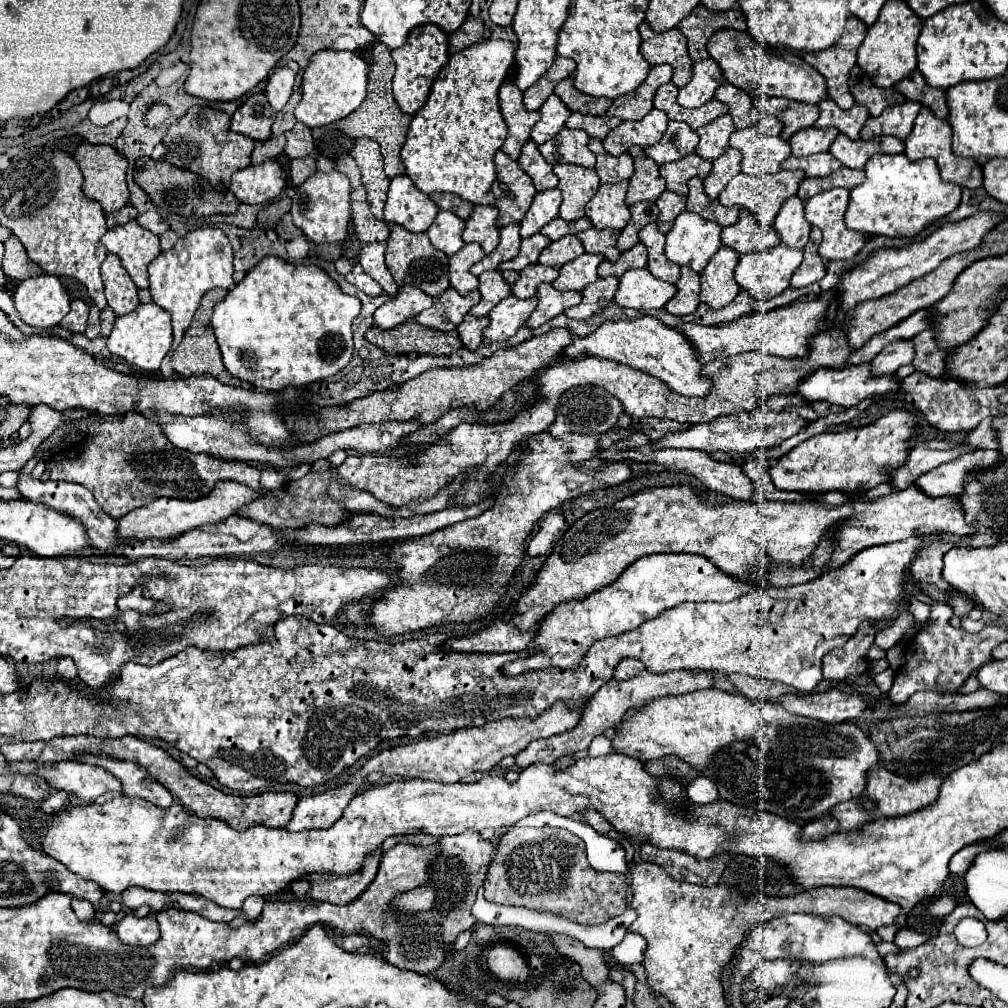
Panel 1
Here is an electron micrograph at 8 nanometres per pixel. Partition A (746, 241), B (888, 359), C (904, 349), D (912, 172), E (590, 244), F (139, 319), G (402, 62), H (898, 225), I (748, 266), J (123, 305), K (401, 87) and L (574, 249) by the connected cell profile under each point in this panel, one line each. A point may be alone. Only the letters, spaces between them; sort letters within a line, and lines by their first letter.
A
B C
D H
E
F
G K
I
J
L

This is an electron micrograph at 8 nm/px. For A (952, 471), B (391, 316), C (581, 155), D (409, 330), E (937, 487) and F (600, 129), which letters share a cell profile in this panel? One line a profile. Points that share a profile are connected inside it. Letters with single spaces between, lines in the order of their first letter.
A E
B
C
D
F

